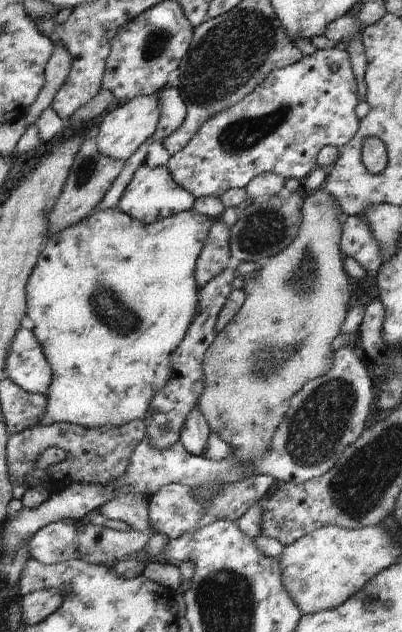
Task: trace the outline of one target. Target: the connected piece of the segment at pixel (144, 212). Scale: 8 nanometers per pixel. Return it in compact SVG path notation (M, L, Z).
M144 163L134 172L132 181L128 183L117 208L136 221L151 224L177 213L192 210L195 203L196 198L193 195L190 195L186 189L182 189L178 183L174 183L174 179L172 179L172 175L170 175L166 166L152 168Z

